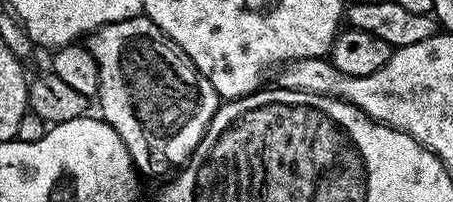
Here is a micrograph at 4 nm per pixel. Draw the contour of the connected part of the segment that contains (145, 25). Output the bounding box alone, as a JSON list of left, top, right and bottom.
[85,16,221,176]

